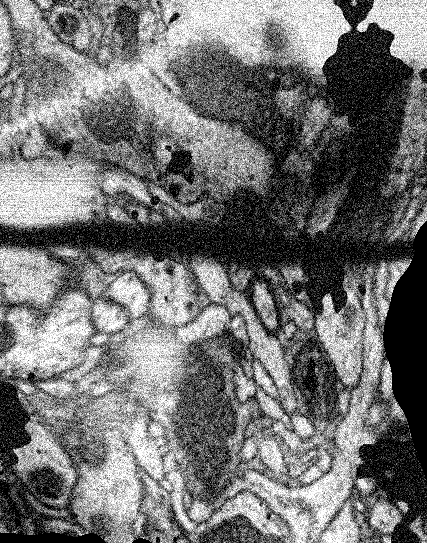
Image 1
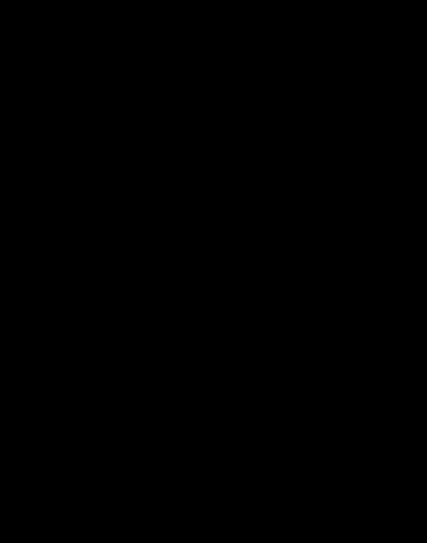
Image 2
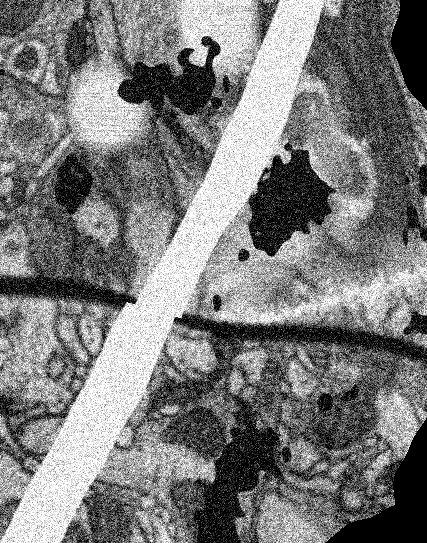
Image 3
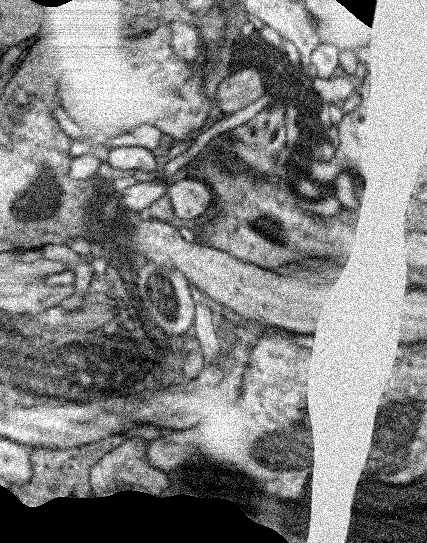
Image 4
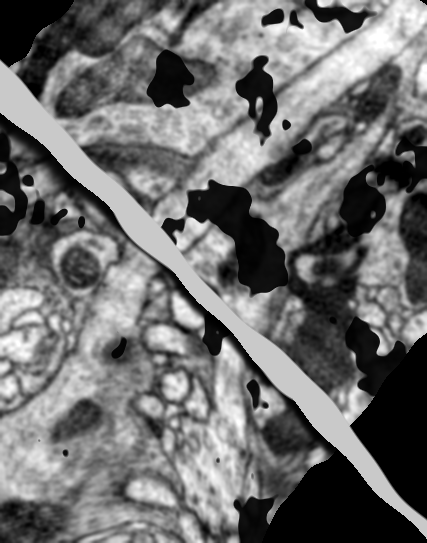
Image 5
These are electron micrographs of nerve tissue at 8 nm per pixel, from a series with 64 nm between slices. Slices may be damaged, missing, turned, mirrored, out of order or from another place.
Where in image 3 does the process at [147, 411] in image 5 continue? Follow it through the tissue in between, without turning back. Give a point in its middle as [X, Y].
[169, 410]

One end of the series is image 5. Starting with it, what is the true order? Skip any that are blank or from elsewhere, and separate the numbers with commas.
5, 4, 3, 1

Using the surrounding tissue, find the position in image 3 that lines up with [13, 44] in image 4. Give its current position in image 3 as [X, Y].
[25, 469]

